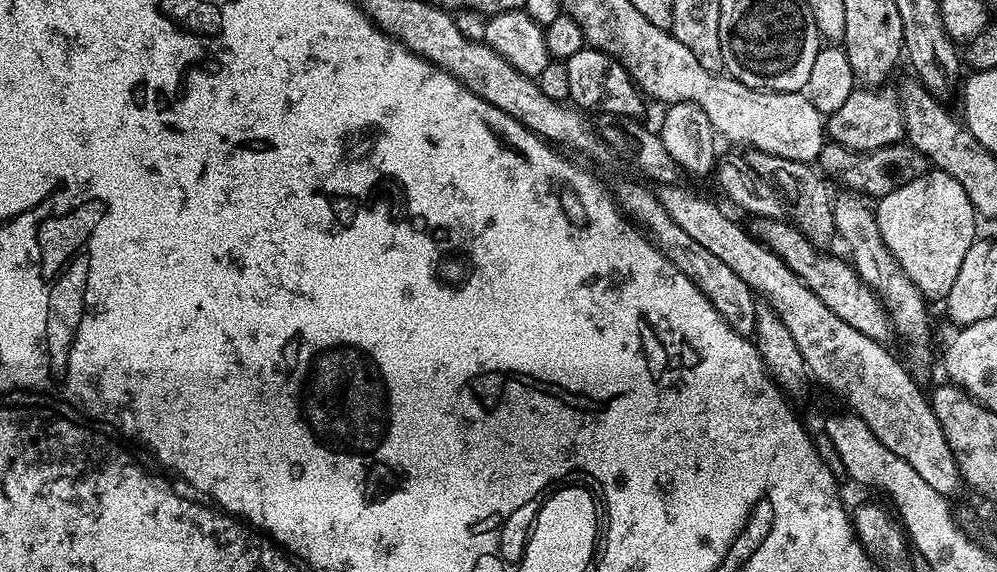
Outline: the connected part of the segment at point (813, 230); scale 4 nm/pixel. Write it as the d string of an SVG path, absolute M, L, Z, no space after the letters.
M748 148L743 153L746 162L750 162L753 170L758 170L762 178L772 181L776 191L784 197L790 205L790 220L801 234L806 237L811 244L817 246L828 246L831 240L836 236L836 227L834 226L834 214L830 203L830 192L828 196L829 181L812 164L803 164L797 160L787 160L778 158L774 154L766 154L757 148Z

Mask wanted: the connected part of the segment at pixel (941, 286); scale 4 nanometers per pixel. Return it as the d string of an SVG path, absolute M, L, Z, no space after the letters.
M929 170L922 178L914 178L906 186L879 197L874 211L882 242L898 258L906 278L918 286L925 298L944 298L961 269L966 250L978 239L976 208L962 186L944 172Z

